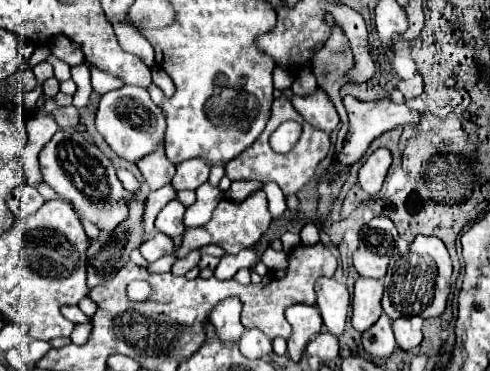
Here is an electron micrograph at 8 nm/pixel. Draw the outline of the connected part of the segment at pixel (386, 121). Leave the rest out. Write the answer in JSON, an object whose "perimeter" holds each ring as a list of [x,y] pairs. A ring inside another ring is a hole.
{"perimeter":[[[347,95],[347,97],[343,99],[343,105],[345,105],[347,117],[349,117],[349,131],[347,131],[347,135],[345,135],[345,141],[343,141],[341,151],[339,151],[337,157],[335,157],[337,169],[333,171],[333,175],[331,175],[331,179],[329,179],[331,183],[337,181],[337,173],[339,173],[343,167],[351,167],[353,163],[357,163],[357,161],[365,155],[369,143],[371,143],[375,137],[379,137],[381,133],[385,133],[385,131],[389,131],[389,129],[405,127],[405,125],[413,125],[413,123],[419,123],[419,121],[421,121],[421,115],[419,115],[417,111],[413,111],[413,109],[407,107],[405,103],[397,105],[397,103],[393,103],[391,99],[381,99],[381,101],[373,101],[373,103],[363,103],[363,101],[357,101],[355,97]]]}

